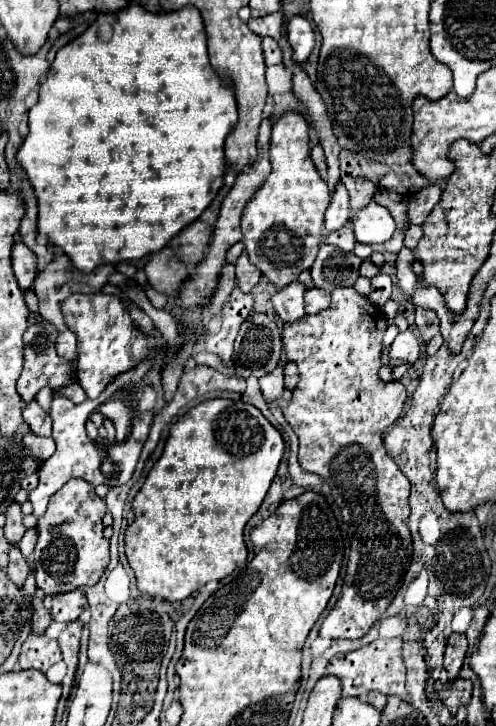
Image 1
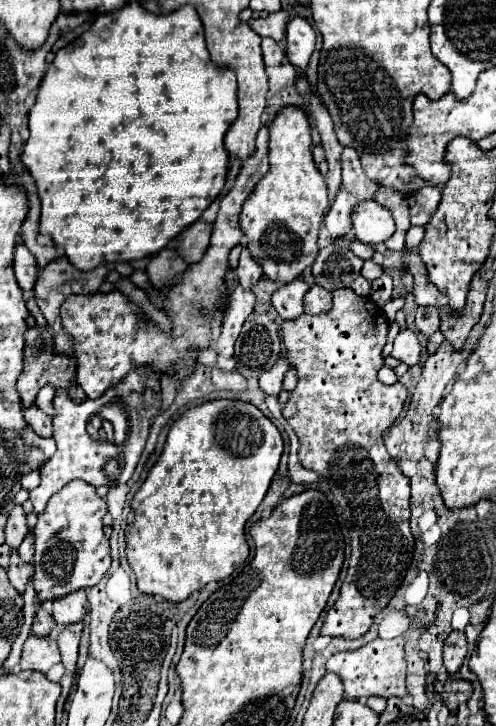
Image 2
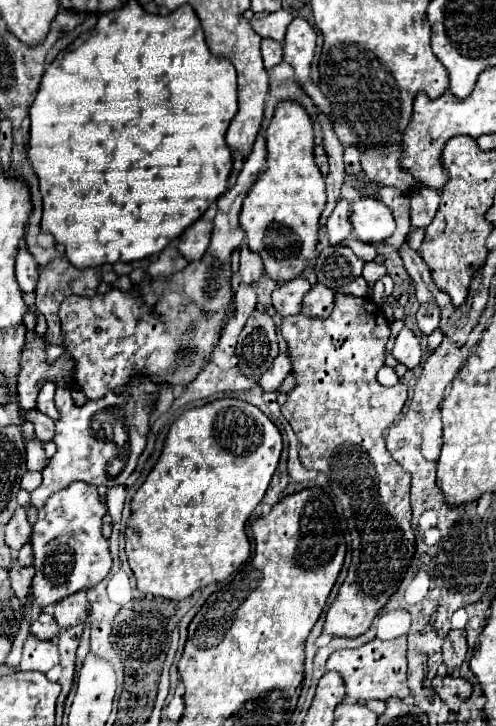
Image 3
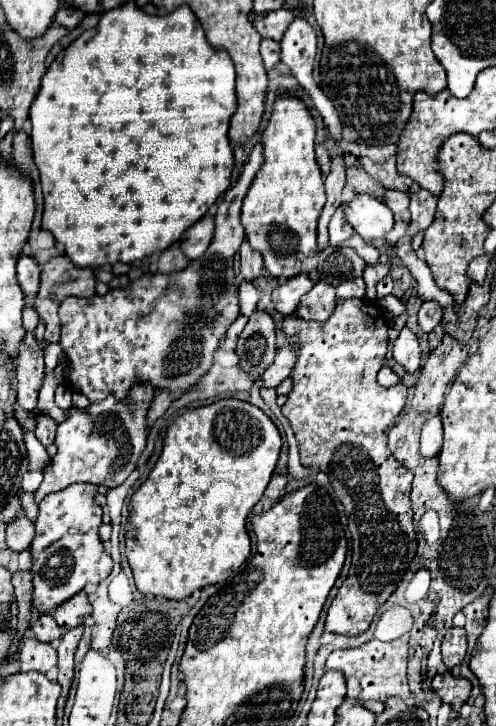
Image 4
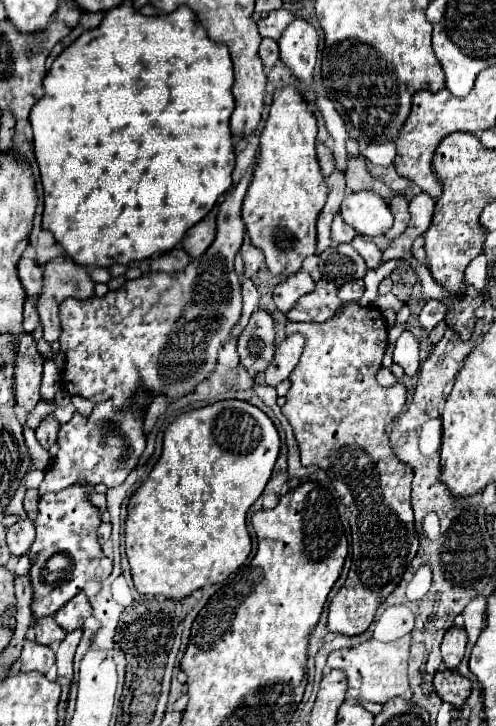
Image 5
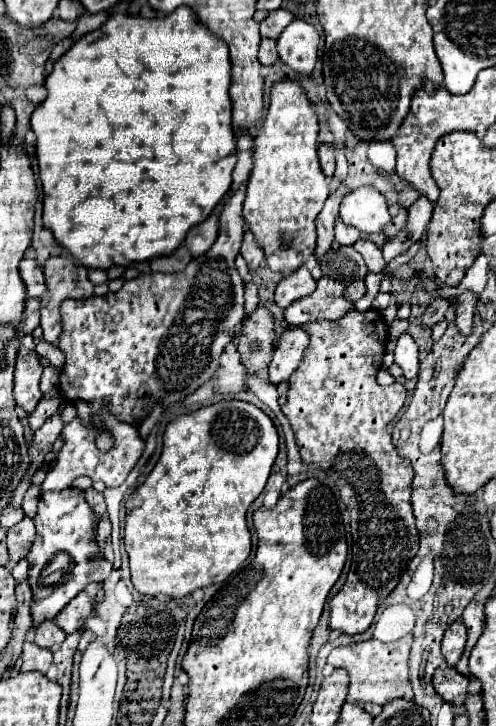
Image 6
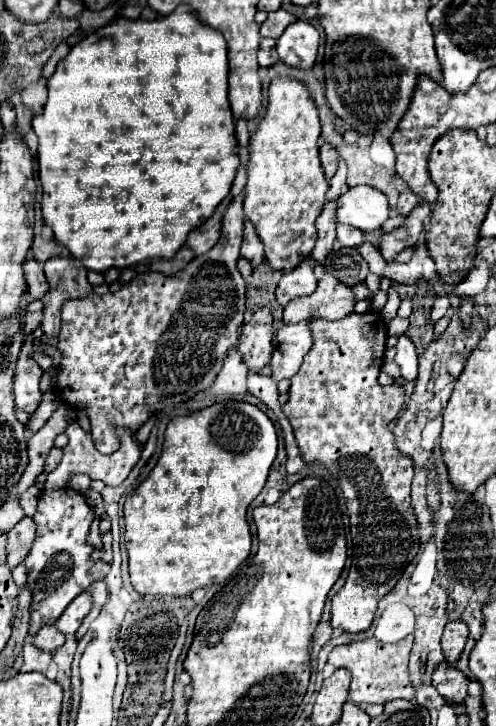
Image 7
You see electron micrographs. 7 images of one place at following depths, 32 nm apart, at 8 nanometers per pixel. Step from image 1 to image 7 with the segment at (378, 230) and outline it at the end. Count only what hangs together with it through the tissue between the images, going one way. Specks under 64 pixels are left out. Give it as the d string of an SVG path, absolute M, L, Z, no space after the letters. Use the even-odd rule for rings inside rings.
M356 186L338 200L338 222L360 228L362 232L380 230L388 220L388 200L372 186Z

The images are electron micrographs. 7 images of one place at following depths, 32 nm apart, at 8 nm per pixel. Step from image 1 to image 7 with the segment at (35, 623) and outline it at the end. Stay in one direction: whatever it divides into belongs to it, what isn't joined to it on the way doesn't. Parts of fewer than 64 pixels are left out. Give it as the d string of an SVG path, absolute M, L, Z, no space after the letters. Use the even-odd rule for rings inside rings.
M44 624L44 628L40 628L40 632L34 636L34 646L54 652L58 646L64 644L64 640L66 640L66 636L60 634L60 630L56 626Z

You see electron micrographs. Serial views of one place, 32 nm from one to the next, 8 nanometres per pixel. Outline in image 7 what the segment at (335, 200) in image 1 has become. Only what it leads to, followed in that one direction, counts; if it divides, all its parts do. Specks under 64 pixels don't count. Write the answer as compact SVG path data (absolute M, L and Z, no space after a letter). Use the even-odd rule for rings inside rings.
M336 224L336 238L340 242L340 246L346 246L346 248L354 248L358 244L364 242L364 234L358 230L358 228L352 228L352 226L344 226L344 224Z

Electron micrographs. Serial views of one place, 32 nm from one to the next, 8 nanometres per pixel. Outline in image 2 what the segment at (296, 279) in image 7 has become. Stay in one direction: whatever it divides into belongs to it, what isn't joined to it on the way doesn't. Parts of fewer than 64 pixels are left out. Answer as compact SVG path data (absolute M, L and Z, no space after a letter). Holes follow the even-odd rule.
M294 280L292 284L286 284L272 294L272 306L282 316L282 320L294 320L296 316L304 314L302 298L306 292L308 284L304 284L302 280Z

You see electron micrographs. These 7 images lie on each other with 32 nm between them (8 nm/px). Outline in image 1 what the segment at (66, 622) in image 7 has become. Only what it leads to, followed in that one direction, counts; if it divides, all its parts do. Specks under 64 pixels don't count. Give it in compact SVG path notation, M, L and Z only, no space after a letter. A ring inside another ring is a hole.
M82 590L64 592L64 596L52 596L50 614L56 622L72 622L78 620L84 606L86 606L86 596Z

